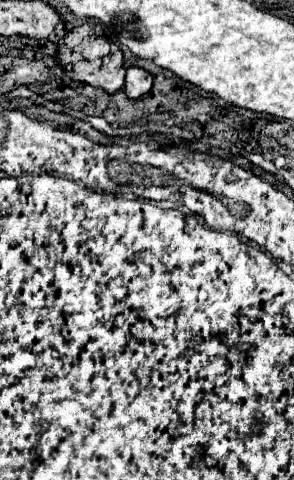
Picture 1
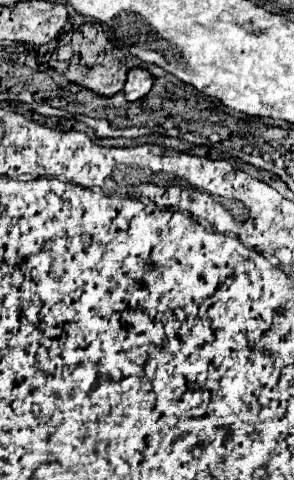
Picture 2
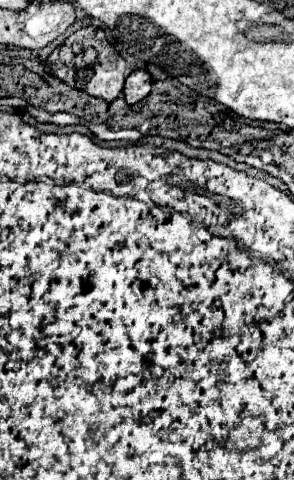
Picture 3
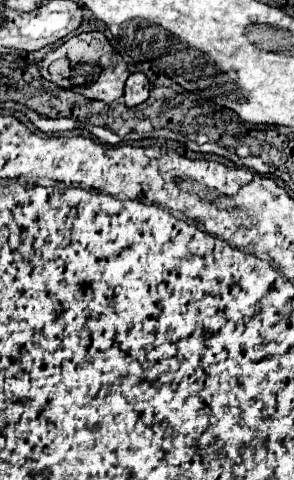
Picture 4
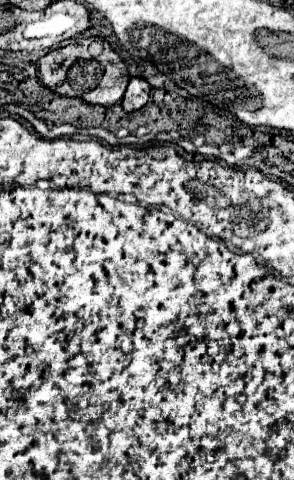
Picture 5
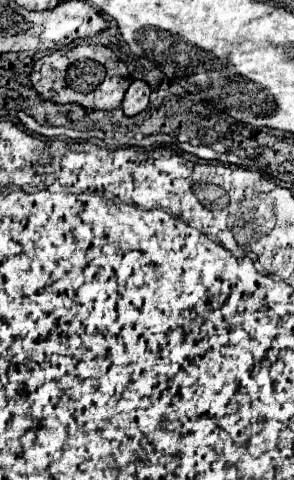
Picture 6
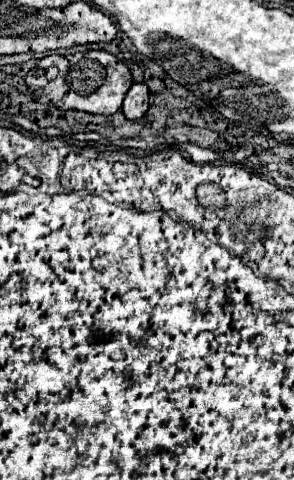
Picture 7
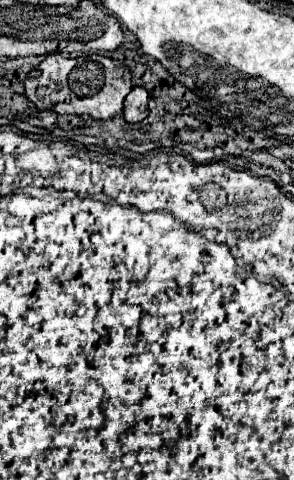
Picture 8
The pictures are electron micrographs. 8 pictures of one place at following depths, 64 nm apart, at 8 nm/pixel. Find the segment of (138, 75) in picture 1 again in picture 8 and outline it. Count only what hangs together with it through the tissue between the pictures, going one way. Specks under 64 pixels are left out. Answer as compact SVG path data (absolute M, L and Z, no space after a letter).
M134 86L124 100L124 120L134 124L142 122L148 116L148 92L140 86Z

